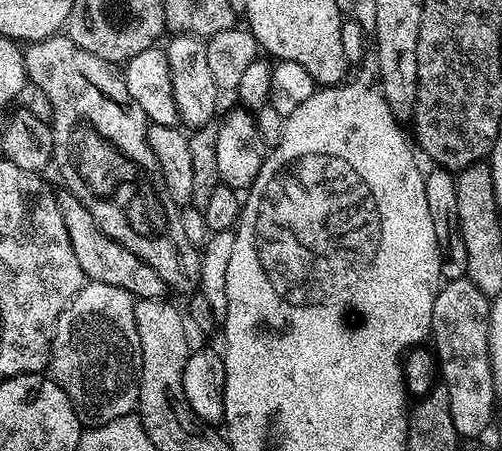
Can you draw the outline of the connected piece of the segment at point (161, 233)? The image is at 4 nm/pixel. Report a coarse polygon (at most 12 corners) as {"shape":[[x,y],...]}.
{"shape":[[25,45],[54,158],[100,230],[173,292],[202,257],[121,71]]}

